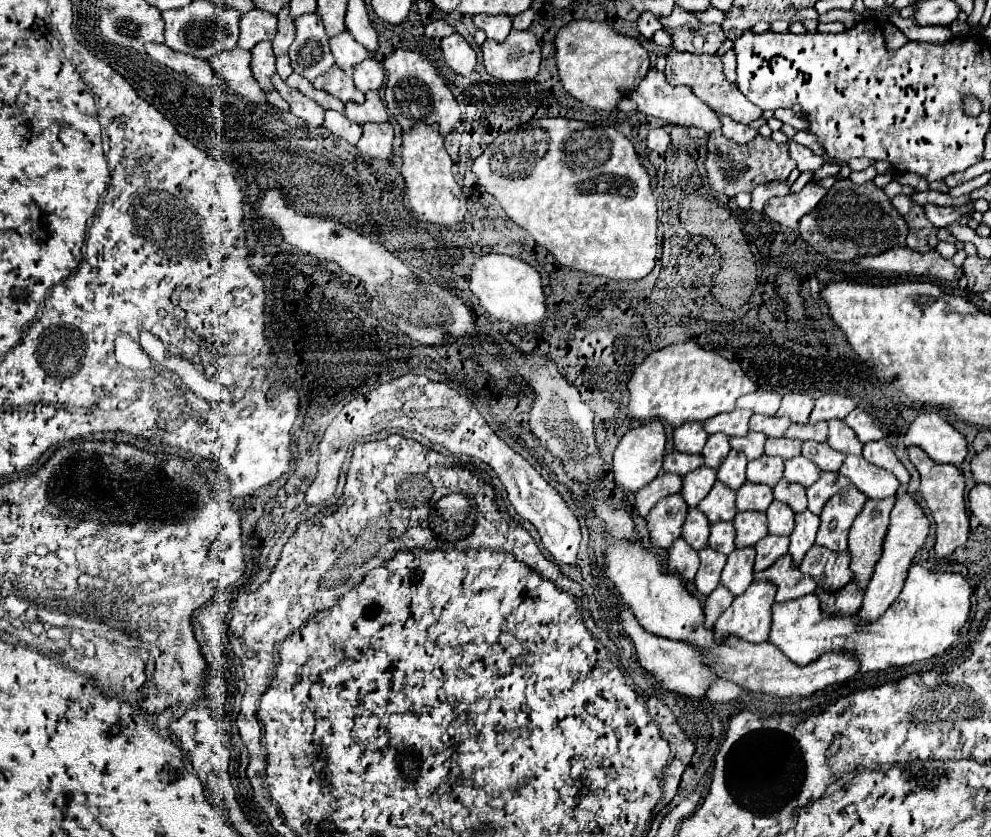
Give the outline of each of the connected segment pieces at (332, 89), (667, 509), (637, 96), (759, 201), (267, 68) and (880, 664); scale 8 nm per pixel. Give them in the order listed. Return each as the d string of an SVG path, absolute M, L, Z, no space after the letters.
M334 66L326 74L318 76L312 84L318 90L330 92L332 96L340 96L342 102L358 102L360 104L364 100L364 94L354 86L352 76L344 70L340 70L338 66Z
M680 494L666 496L652 508L652 512L646 516L646 524L654 548L666 550L676 538L680 538L686 512L688 506Z
M652 68L646 74L646 78L638 86L638 90L634 90L628 98L632 98L638 104L638 110L640 112L644 112L648 116L654 116L654 118L658 118L658 120L662 120L666 124L696 126L696 128L702 128L706 134L722 128L718 116L714 114L714 110L706 102L702 102L700 98L696 98L694 92L688 86L670 86L666 82L666 76L662 72L658 72L656 68Z
M766 182L766 184L760 184L758 188L754 188L752 192L752 210L756 212L762 212L764 204L772 198L772 196L786 196L790 192L790 186L788 182Z
M258 42L252 50L252 62L250 62L250 70L256 78L256 82L260 84L260 88L266 92L266 98L272 106L276 106L278 110L288 110L286 100L282 100L282 96L278 94L278 90L272 84L272 74L276 72L276 60L272 54L272 44L270 42Z
M914 564L908 570L908 578L900 596L876 622L864 624L860 622L858 614L832 616L820 608L820 600L816 598L816 594L806 594L796 600L774 604L768 642L780 648L799 666L818 660L826 652L840 650L848 650L856 656L856 660L860 662L860 672L878 672L892 666L906 666L938 656L958 640L960 628L968 620L970 594L972 588L962 574L930 572Z

